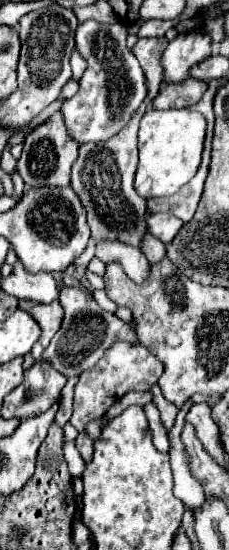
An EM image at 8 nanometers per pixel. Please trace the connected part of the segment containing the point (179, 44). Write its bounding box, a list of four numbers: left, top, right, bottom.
[161,31,211,83]

